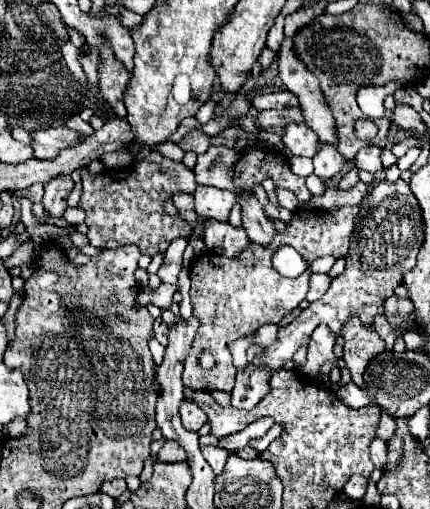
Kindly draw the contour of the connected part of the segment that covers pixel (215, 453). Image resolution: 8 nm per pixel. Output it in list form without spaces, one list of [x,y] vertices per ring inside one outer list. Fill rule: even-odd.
[[[201,445],[201,451],[203,451],[203,457],[205,457],[207,463],[213,467],[215,473],[223,471],[225,461],[227,461],[227,457],[231,455],[231,451],[225,451],[225,449],[213,447],[213,445],[209,445],[209,447],[203,447],[203,445]]]

